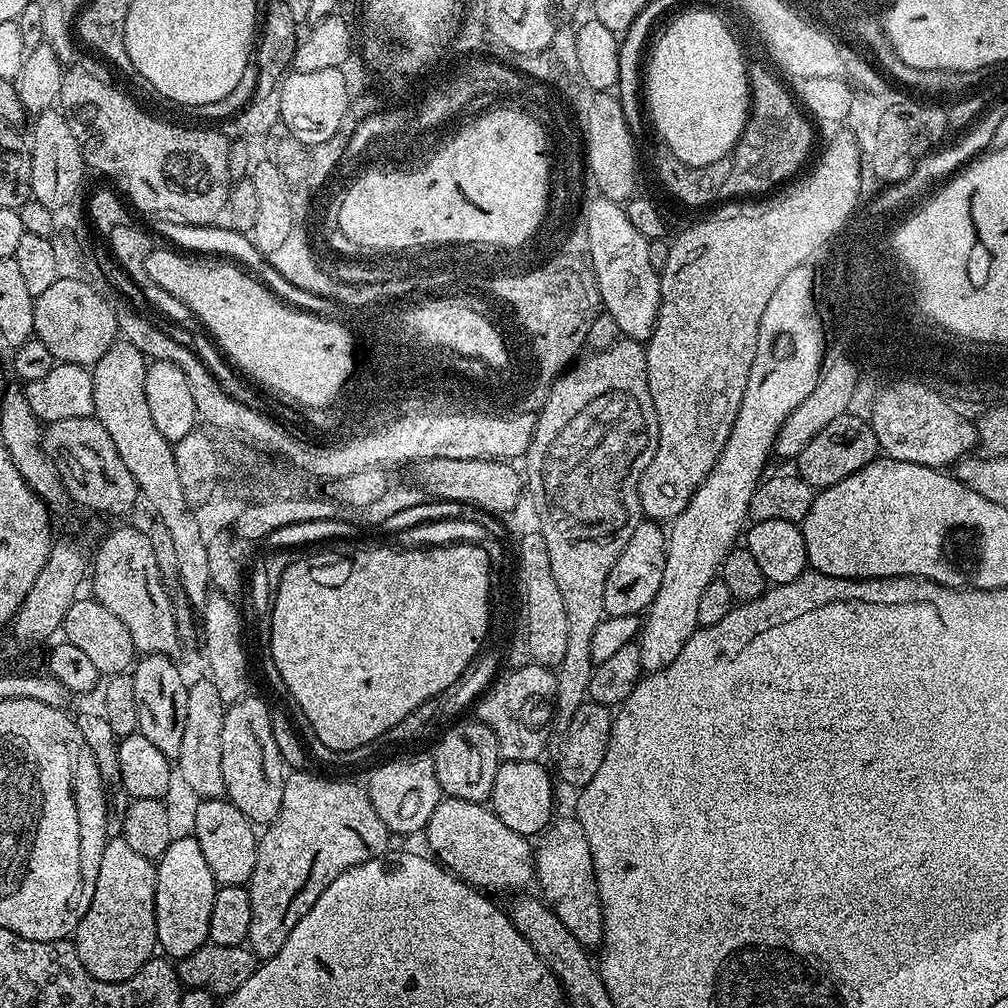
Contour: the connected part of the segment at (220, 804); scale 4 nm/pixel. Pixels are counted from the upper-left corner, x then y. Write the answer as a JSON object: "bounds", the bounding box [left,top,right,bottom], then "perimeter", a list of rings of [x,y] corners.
{"bounds":[192,799,257,886],"perimeter":[[[201,799],[195,815],[192,835],[195,836],[198,846],[202,846],[202,858],[206,858],[206,866],[210,866],[210,874],[220,886],[244,886],[254,874],[256,861],[257,829],[251,820],[248,820],[234,806],[231,800]]]}

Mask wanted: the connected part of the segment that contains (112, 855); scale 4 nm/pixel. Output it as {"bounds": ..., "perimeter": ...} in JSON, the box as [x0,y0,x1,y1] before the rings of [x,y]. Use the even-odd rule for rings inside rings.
{"bounds":[74,838,157,984],"perimeter":[[[112,838],[105,843],[102,862],[98,866],[94,898],[90,902],[90,910],[86,910],[82,922],[78,922],[74,943],[82,966],[86,966],[86,970],[95,980],[105,980],[111,984],[116,984],[119,980],[129,980],[143,964],[153,959],[157,951],[156,864],[138,854],[122,838]]]}

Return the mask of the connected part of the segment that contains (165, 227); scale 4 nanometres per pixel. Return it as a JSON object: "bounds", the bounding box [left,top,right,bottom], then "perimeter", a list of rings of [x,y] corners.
{"bounds":[152,218,344,319],"perimeter":[[[158,218],[152,230],[155,235],[160,234],[166,238],[167,243],[178,247],[186,252],[209,254],[212,256],[221,256],[224,258],[232,259],[240,263],[245,269],[252,272],[257,272],[259,279],[265,284],[265,287],[276,293],[279,298],[284,300],[285,303],[300,309],[301,311],[311,312],[321,319],[332,319],[340,317],[344,314],[343,307],[340,303],[335,302],[329,298],[322,297],[317,291],[310,292],[306,290],[307,287],[301,286],[299,283],[291,282],[284,277],[284,275],[277,272],[275,267],[264,260],[261,252],[254,246],[251,237],[236,232],[233,227],[220,228],[221,225],[198,225],[198,224],[185,224],[183,221],[177,221],[170,218]]]}

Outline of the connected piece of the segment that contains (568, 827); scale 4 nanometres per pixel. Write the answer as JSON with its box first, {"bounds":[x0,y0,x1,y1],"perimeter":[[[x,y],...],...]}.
{"bounds":[534,820,604,949],"perimeter":[[[559,820],[539,837],[540,845],[535,845],[534,880],[537,885],[540,883],[544,903],[558,914],[558,922],[578,938],[583,948],[599,949],[604,942],[604,915],[590,842],[586,842],[586,830],[582,830],[579,820]]]}

